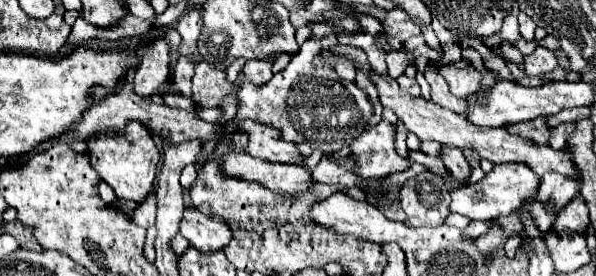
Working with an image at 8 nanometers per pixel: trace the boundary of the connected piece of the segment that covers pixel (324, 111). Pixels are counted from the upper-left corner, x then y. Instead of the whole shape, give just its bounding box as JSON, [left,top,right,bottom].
[237,39,373,153]

